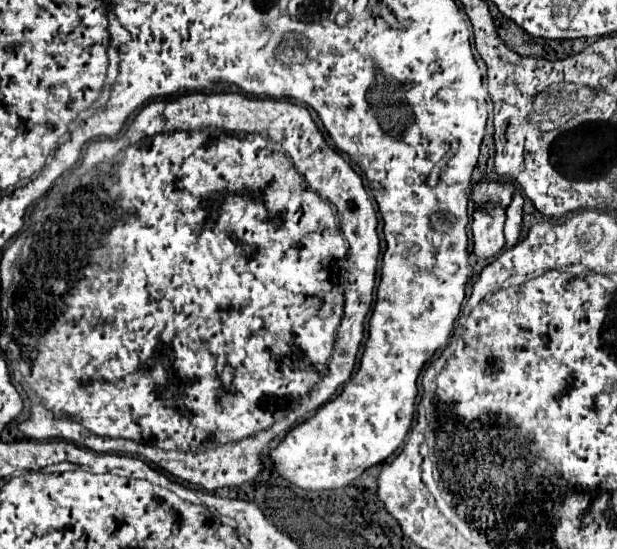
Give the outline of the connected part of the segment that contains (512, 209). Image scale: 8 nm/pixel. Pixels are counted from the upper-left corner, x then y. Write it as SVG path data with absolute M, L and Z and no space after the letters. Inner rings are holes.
M519 192L513 194L511 204L507 206L507 222L505 222L505 248L511 248L519 240L519 226L521 226L521 210L523 210L523 196Z

